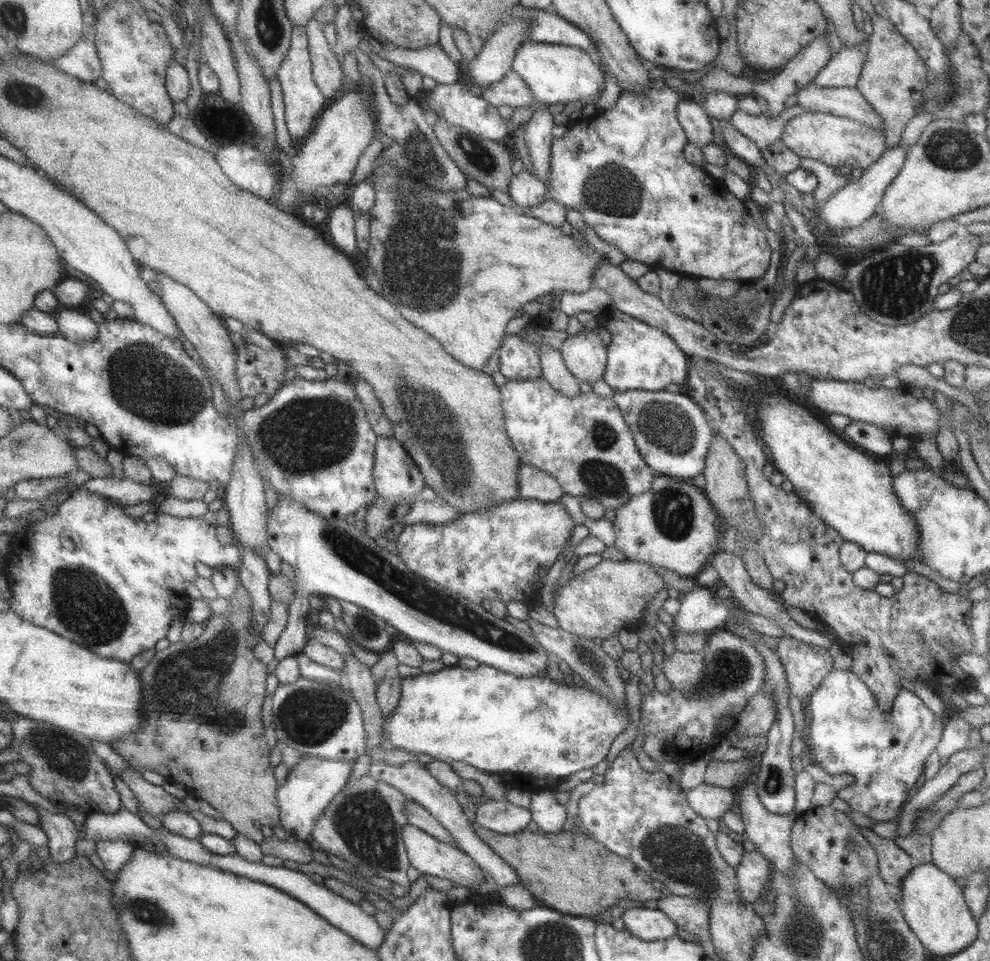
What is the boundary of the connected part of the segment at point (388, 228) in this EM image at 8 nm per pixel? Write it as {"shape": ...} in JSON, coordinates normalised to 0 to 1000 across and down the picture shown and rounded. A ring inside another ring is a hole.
{"shape":[[[383,161],[378,164],[378,171],[373,183],[370,185],[374,187],[375,194],[378,198],[377,214],[372,220],[373,223],[373,253],[369,266],[371,266],[371,275],[379,286],[379,291],[385,298],[385,308],[391,312],[401,322],[401,325],[412,333],[417,339],[428,343],[433,350],[442,354],[447,360],[447,364],[460,373],[468,381],[476,383],[476,385],[489,386],[491,385],[492,376],[496,368],[504,363],[507,358],[510,348],[510,338],[516,331],[522,329],[526,324],[528,316],[541,312],[546,307],[556,306],[563,307],[563,304],[579,304],[589,305],[599,298],[599,283],[605,279],[609,273],[613,273],[613,268],[609,264],[603,262],[600,258],[595,256],[593,252],[586,254],[581,252],[575,243],[570,243],[563,237],[555,235],[542,227],[537,227],[531,223],[521,222],[517,215],[509,214],[496,204],[478,204],[470,197],[458,197],[458,200],[449,200],[443,197],[438,197],[425,186],[420,186],[411,180],[404,180],[397,172],[386,168]],[[488,283],[488,291],[486,296],[482,293],[482,285]]]}

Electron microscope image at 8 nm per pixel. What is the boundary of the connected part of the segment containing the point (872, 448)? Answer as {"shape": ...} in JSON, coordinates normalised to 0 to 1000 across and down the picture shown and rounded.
{"shape":[[[859,438],[848,452],[856,454],[858,460],[864,460],[868,467],[872,466],[880,472],[892,475],[901,470],[899,450],[884,442],[872,438]]]}

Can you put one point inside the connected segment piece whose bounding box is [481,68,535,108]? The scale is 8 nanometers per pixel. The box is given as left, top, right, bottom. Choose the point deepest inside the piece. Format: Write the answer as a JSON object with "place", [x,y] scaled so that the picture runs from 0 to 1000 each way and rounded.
{"place":[516,95]}

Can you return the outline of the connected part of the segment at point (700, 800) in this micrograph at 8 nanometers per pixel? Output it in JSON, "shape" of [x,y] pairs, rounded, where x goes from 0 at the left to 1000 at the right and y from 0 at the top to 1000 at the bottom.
{"shape":[[[708,815],[693,823],[693,834],[696,839],[711,852],[722,852],[730,849],[736,844],[740,835],[742,820],[726,820],[724,818],[716,818]]]}

